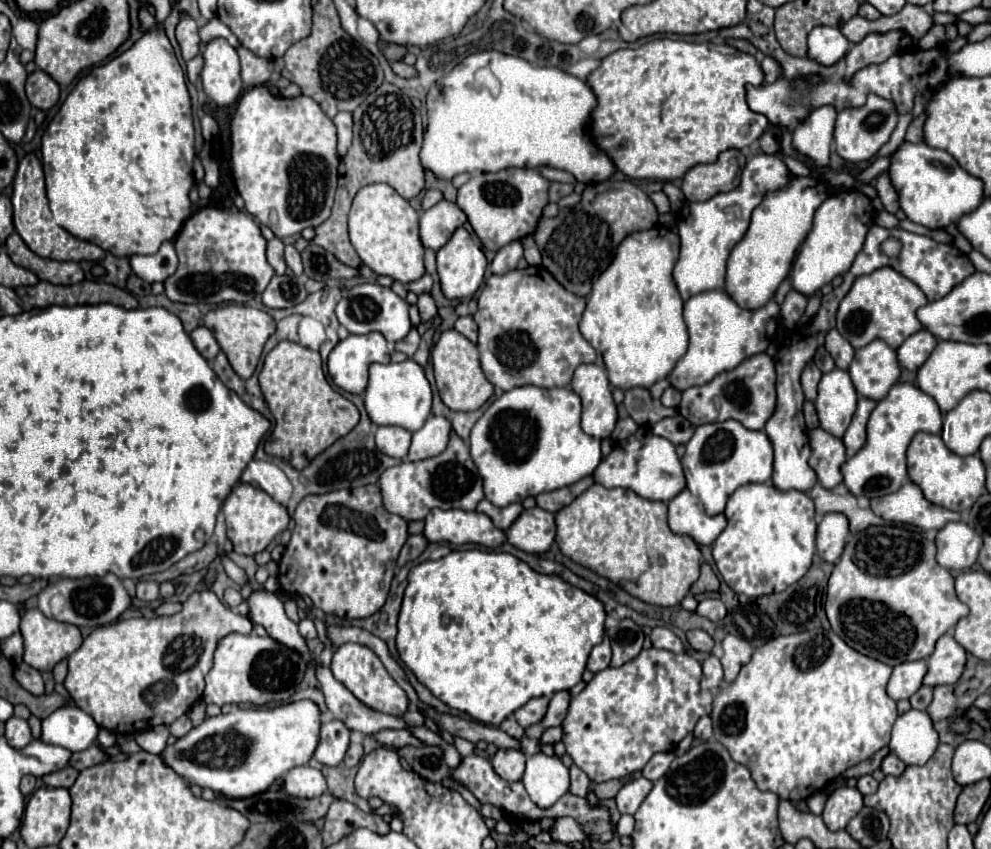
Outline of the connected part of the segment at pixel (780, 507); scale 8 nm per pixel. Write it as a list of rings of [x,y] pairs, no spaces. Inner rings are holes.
[[[744,484],[740,486],[728,500],[724,516],[728,526],[712,544],[712,556],[716,562],[718,572],[722,574],[724,582],[738,594],[746,596],[762,596],[762,594],[776,594],[786,590],[790,584],[798,582],[810,568],[814,548],[816,548],[816,514],[814,502],[808,494],[790,490],[780,492],[774,486],[766,484]]]

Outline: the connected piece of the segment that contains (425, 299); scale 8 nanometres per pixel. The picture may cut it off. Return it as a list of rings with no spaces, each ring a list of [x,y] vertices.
[[[420,294],[418,296],[418,310],[420,310],[422,324],[432,322],[432,318],[436,316],[436,304],[434,304],[434,300],[432,300],[430,294]]]

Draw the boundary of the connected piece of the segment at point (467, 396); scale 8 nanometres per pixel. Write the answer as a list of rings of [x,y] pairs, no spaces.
[[[454,328],[444,330],[438,338],[438,342],[434,344],[434,348],[432,348],[434,378],[436,378],[440,398],[450,410],[456,410],[456,412],[458,410],[462,410],[462,412],[478,410],[494,394],[494,386],[486,380],[478,358],[480,358],[478,346],[472,344],[466,336],[458,334]]]

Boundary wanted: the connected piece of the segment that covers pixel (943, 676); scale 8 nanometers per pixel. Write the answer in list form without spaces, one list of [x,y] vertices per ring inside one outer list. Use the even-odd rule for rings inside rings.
[[[944,634],[936,642],[936,650],[926,660],[928,672],[924,676],[926,686],[938,684],[954,684],[966,664],[966,650],[952,638],[952,634]]]

